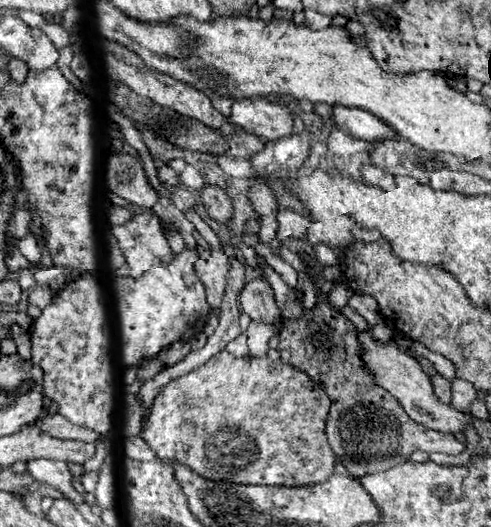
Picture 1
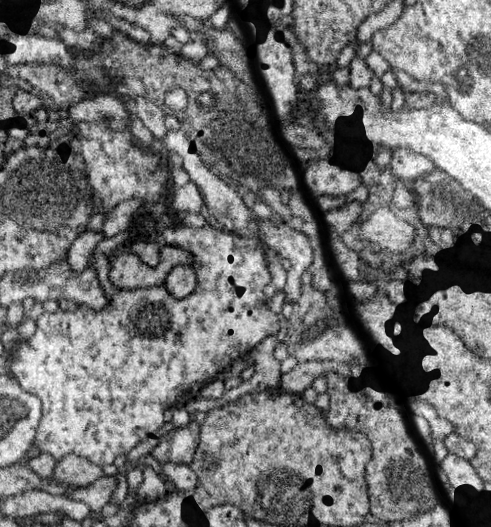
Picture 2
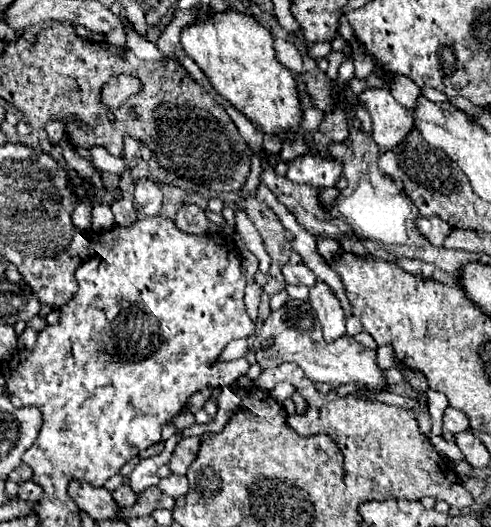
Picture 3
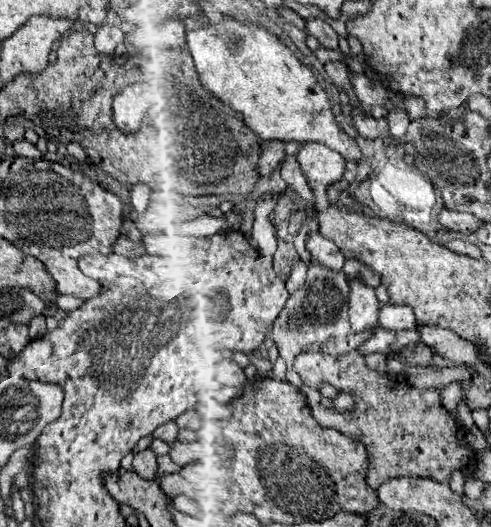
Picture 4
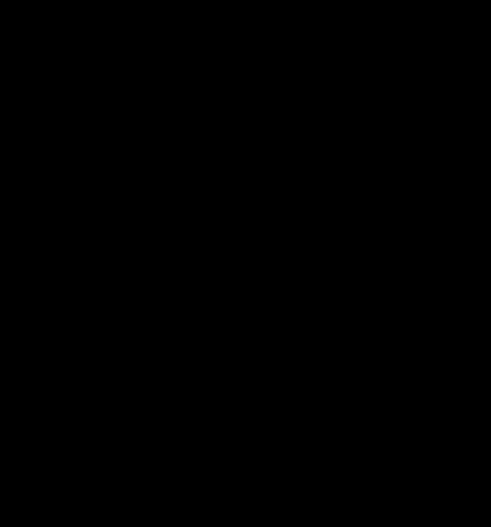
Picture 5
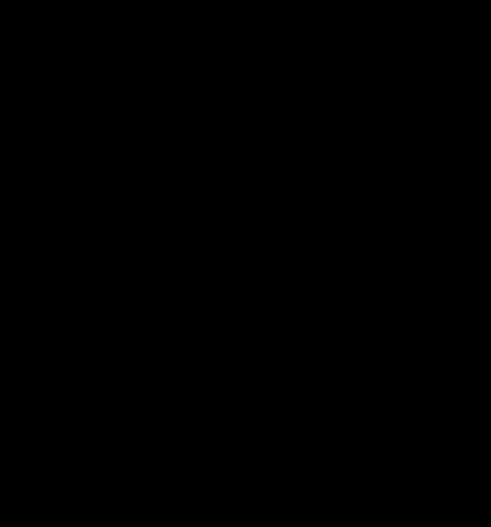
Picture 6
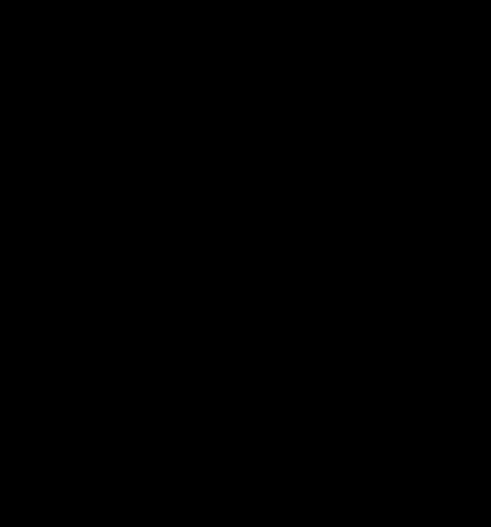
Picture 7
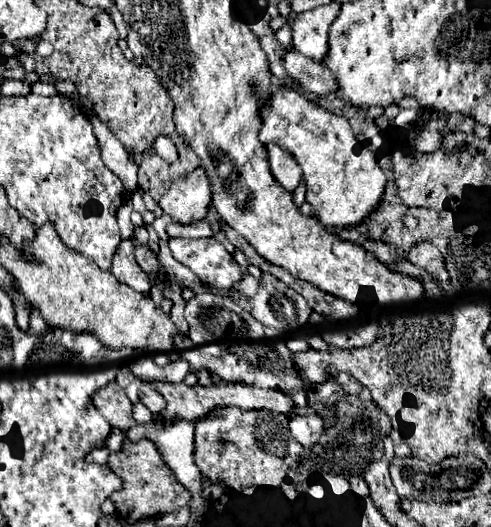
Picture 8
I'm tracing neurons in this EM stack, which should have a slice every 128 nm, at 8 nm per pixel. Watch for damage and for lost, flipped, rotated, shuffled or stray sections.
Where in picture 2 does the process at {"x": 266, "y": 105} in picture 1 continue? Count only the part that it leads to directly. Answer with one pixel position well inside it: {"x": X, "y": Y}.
{"x": 326, "y": 177}

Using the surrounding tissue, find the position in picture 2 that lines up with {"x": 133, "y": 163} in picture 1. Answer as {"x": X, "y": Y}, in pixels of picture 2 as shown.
{"x": 241, "y": 195}

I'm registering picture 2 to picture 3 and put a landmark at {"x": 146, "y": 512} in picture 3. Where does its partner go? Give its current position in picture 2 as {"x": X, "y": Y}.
{"x": 143, "y": 494}

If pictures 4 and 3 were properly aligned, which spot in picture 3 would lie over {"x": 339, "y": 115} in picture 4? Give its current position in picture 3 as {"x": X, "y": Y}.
{"x": 327, "y": 122}

